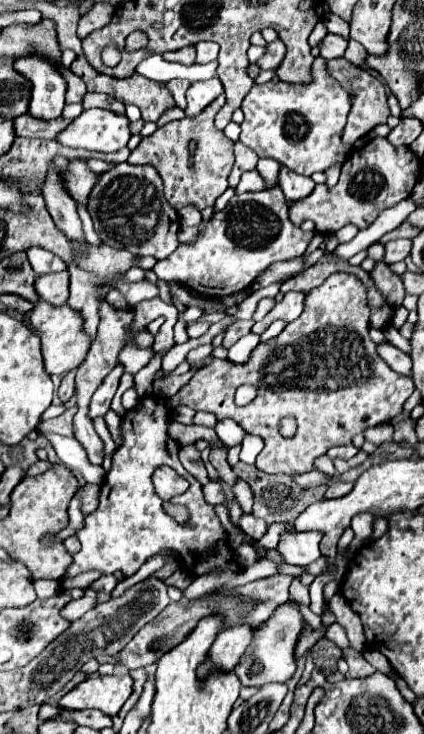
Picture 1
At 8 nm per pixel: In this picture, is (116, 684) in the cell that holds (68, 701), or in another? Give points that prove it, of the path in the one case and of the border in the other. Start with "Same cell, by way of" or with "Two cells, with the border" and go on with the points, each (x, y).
Same cell, by way of (91, 691)

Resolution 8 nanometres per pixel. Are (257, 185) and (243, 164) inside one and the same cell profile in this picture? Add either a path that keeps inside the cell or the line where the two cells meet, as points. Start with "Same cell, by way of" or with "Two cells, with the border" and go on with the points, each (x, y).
Two cells, with the border (235, 188), (238, 186), (238, 183), (240, 182), (240, 179), (243, 177), (244, 173), (256, 170)

